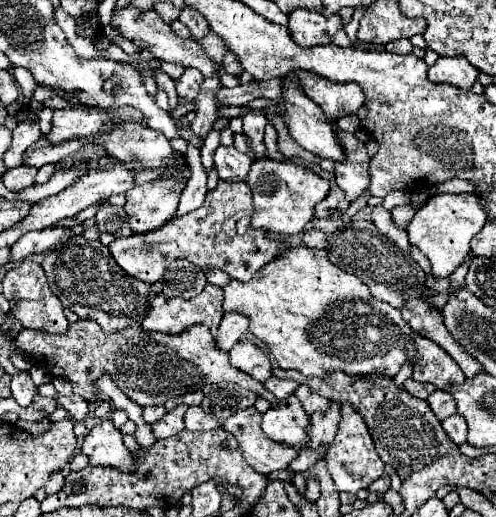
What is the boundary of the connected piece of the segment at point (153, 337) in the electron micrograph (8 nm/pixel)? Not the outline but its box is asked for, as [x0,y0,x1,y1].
[17,319,279,409]

